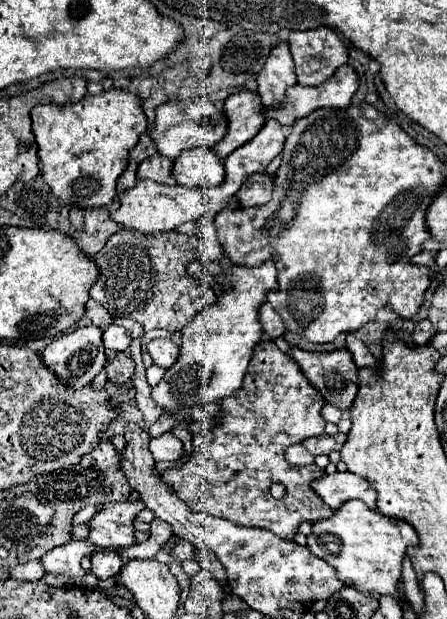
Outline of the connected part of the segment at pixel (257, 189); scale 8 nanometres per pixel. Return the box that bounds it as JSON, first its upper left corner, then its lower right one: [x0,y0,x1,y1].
[236,173,274,207]

